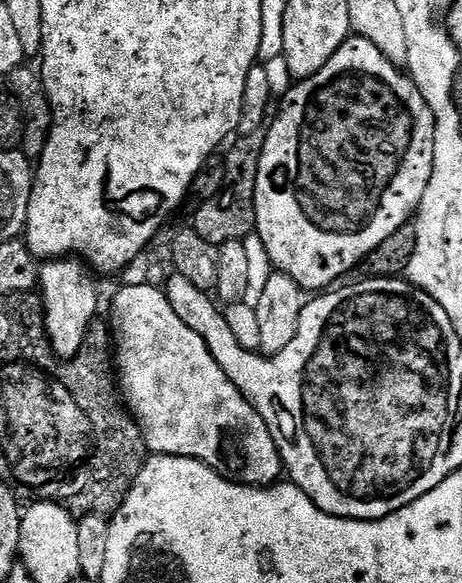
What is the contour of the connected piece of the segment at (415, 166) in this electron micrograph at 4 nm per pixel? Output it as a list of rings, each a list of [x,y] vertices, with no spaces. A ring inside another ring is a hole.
[[[349,36],[326,63],[326,67],[322,67],[322,71],[297,80],[293,85],[296,86],[284,97],[280,114],[271,118],[266,129],[268,138],[261,152],[261,165],[258,167],[257,221],[254,233],[261,237],[272,265],[279,272],[290,275],[294,283],[298,283],[306,291],[324,291],[335,286],[339,282],[336,280],[346,276],[355,265],[357,268],[370,255],[370,251],[374,251],[374,247],[382,243],[382,239],[390,239],[390,235],[394,235],[398,227],[413,220],[414,214],[420,208],[422,195],[430,183],[434,167],[434,115],[426,99],[422,99],[422,91],[418,91],[411,76],[401,66],[390,63],[390,59],[386,59],[386,55],[382,55],[382,51],[378,51],[378,47],[374,47],[374,43],[370,43],[370,39],[365,37]]]

